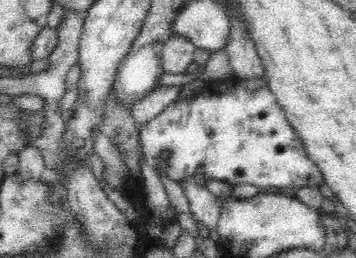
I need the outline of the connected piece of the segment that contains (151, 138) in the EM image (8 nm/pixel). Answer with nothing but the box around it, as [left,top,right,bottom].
[139,76,325,206]

